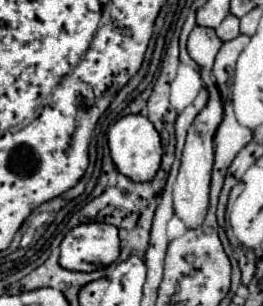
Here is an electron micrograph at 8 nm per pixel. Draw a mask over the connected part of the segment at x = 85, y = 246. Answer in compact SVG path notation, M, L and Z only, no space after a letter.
M76 225L60 243L60 265L70 271L96 271L112 265L120 255L120 237L114 225Z

